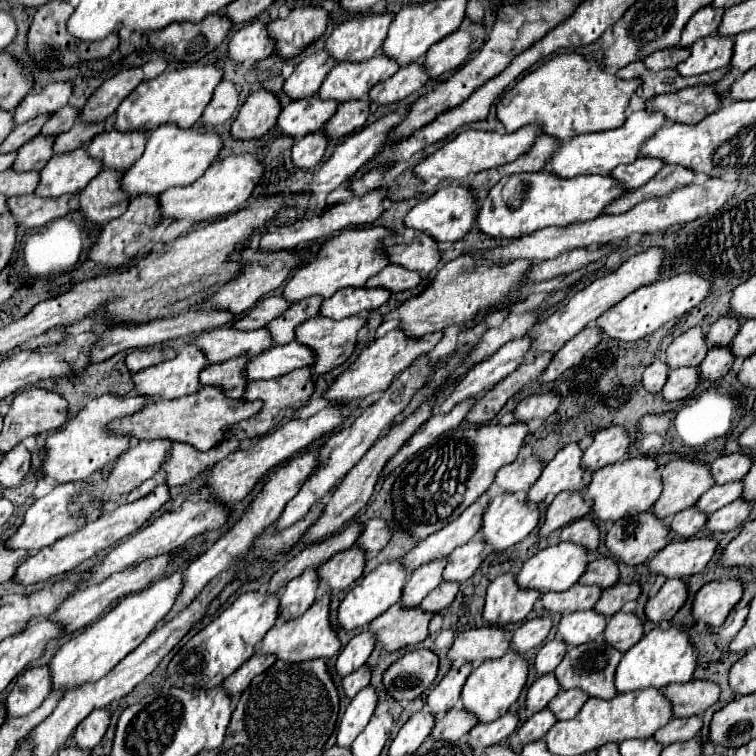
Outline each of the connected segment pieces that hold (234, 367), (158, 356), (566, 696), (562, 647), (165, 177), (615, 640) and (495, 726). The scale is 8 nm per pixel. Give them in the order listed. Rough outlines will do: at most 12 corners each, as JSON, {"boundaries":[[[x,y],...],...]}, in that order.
{"boundaries":[[[246,358],[206,366],[200,386],[220,386],[228,398],[242,398]],[[160,348],[134,350],[126,356],[130,372],[164,362]],[[560,690],[548,704],[558,720],[574,718],[588,694]],[[564,640],[546,642],[536,662],[538,674],[554,672],[568,652]],[[174,122],[150,132],[124,174],[132,196],[160,196],[208,170],[224,140]],[[616,612],[604,638],[620,652],[630,650],[644,634],[636,614]],[[518,712],[470,730],[472,748],[506,740],[518,726]]]}

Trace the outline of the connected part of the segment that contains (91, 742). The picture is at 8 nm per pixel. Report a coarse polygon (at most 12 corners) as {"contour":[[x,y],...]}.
{"contour":[[90,712],[72,736],[76,746],[92,750],[106,734],[112,712]]}

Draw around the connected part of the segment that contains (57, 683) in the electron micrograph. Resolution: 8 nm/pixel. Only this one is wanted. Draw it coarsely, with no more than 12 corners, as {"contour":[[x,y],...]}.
{"contour":[[182,570],[64,642],[54,690],[106,676],[172,610]]}

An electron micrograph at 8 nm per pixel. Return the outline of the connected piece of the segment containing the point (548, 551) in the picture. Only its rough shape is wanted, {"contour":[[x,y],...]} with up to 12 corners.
{"contour":[[558,542],[518,572],[520,588],[562,592],[586,572],[582,544]]}

